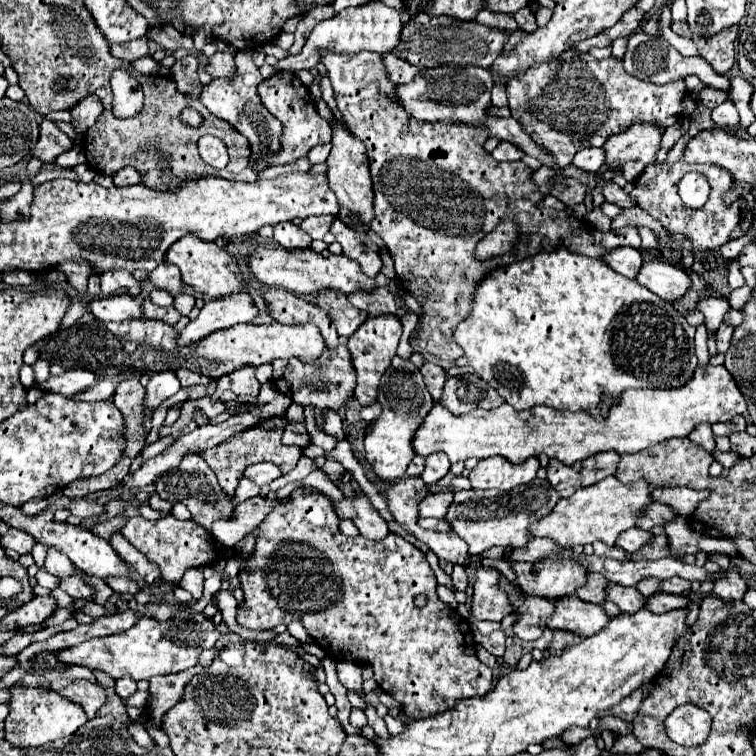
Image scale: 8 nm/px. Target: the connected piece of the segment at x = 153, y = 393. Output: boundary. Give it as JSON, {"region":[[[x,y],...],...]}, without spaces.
{"region":[[[174,371],[154,373],[150,383],[146,385],[146,409],[156,409],[164,399],[180,391],[180,381]]]}

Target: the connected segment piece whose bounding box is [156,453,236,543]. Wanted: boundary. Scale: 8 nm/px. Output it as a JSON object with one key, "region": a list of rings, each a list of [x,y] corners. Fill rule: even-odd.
{"region":[[[186,455],[182,459],[182,463],[178,465],[178,469],[162,475],[160,479],[156,479],[156,493],[170,501],[170,503],[184,503],[190,513],[192,513],[192,519],[202,525],[210,537],[210,543],[216,543],[214,537],[212,537],[212,523],[216,521],[222,521],[222,519],[230,519],[234,517],[234,503],[232,503],[232,497],[228,497],[226,493],[222,493],[222,487],[218,485],[218,479],[214,475],[214,471],[206,465],[206,461],[202,461],[200,455]]]}

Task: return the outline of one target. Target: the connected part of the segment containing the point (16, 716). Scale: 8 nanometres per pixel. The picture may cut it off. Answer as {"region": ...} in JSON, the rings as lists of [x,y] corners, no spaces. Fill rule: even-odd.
{"region":[[[14,687],[8,703],[10,703],[10,713],[6,717],[4,739],[10,741],[14,747],[48,745],[56,739],[76,733],[88,721],[84,709],[78,703],[68,701],[66,697],[54,691],[44,691],[44,689],[34,689],[34,687]]]}

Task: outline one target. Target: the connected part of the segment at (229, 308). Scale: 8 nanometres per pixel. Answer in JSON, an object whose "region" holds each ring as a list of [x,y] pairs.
{"region":[[[232,293],[228,297],[212,299],[200,309],[200,315],[180,331],[180,345],[190,345],[218,329],[250,323],[256,317],[258,307],[248,293]]]}

